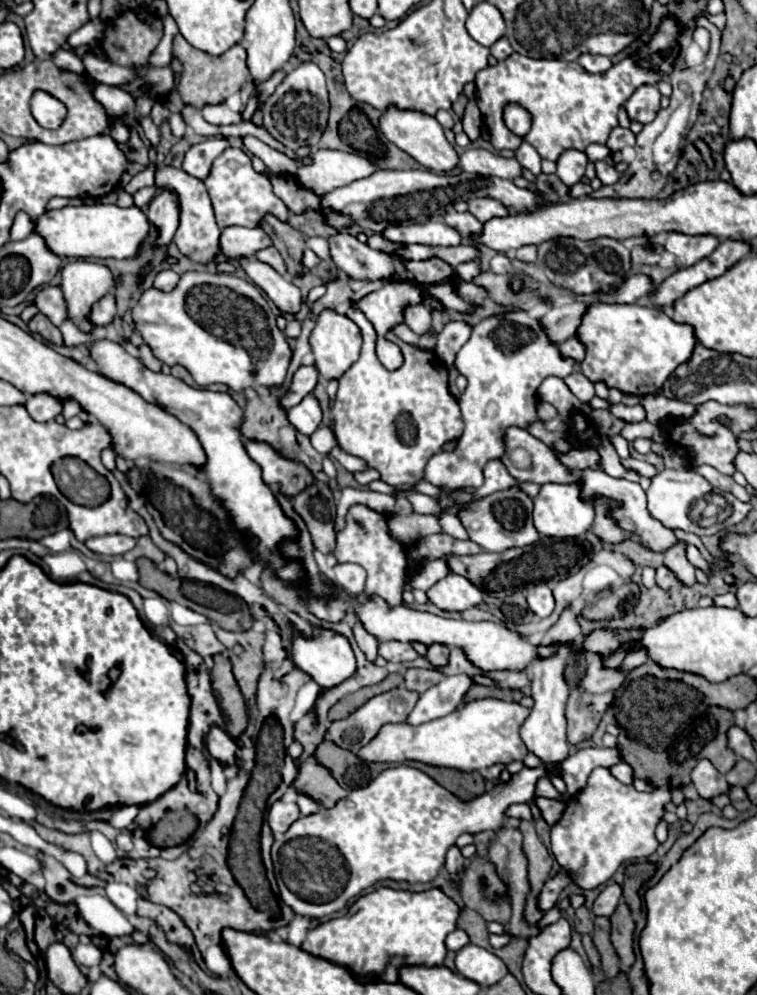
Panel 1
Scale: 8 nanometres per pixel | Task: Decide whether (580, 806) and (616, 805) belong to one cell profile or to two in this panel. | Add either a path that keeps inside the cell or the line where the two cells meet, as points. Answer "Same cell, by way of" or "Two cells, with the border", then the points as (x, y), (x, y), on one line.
Same cell, by way of (598, 804)

